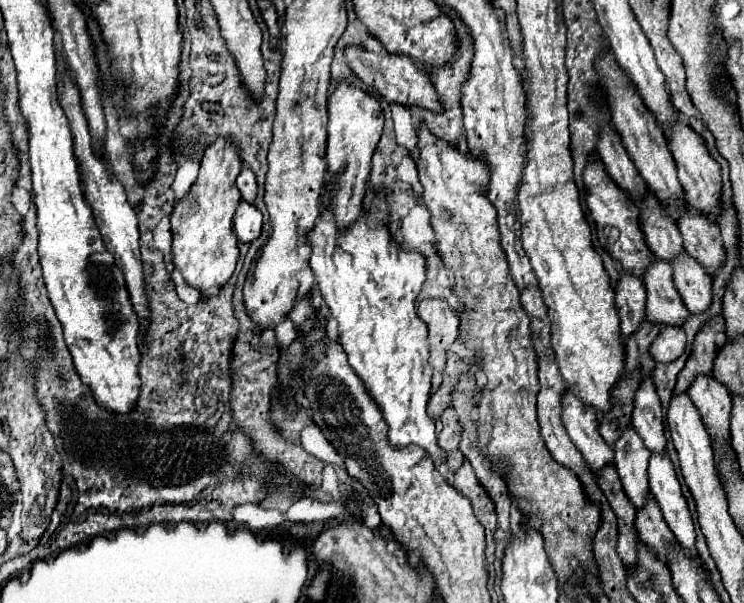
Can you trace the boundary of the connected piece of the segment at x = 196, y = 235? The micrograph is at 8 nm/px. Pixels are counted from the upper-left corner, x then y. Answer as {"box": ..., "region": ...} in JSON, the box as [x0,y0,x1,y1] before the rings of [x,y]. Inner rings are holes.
{"box":[170,136,242,294],"region":[[[218,136],[204,152],[202,168],[188,194],[176,202],[170,216],[172,226],[172,262],[180,268],[184,280],[204,294],[212,286],[224,286],[230,280],[238,260],[238,240],[232,232],[232,218],[240,202],[236,176],[242,170],[238,146],[228,136]]]}

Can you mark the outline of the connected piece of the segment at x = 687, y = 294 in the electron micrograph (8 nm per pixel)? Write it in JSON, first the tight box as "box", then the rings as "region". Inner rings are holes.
{"box":[672,254,712,316],"region":[[[680,254],[680,258],[676,258],[672,268],[674,268],[674,284],[688,312],[692,316],[706,312],[712,302],[712,280],[708,280],[704,268],[694,258],[688,258],[688,254]]]}

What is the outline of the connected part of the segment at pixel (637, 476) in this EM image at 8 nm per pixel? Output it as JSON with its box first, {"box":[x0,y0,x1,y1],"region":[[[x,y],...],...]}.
{"box":[614,426,650,510],"region":[[[628,426],[628,434],[620,438],[614,446],[616,452],[616,472],[622,480],[624,492],[634,504],[636,510],[644,508],[648,496],[650,496],[650,486],[648,486],[648,460],[650,454],[644,450],[644,444],[640,444],[640,436],[632,426]]]}

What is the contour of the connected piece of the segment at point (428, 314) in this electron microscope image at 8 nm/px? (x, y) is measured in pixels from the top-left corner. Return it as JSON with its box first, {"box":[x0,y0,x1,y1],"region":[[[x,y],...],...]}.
{"box":[418,298,460,390],"region":[[[426,298],[418,304],[418,316],[428,326],[428,342],[432,352],[432,390],[438,390],[442,382],[442,370],[446,356],[458,342],[460,318],[442,298]]]}

